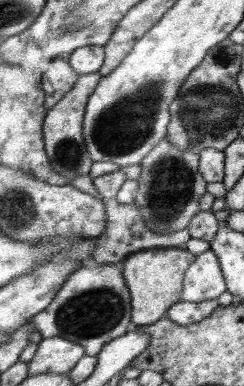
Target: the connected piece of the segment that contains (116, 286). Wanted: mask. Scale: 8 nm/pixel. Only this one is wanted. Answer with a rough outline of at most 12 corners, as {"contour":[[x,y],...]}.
{"contour":[[122,265],[83,266],[35,316],[99,356],[134,329]]}

